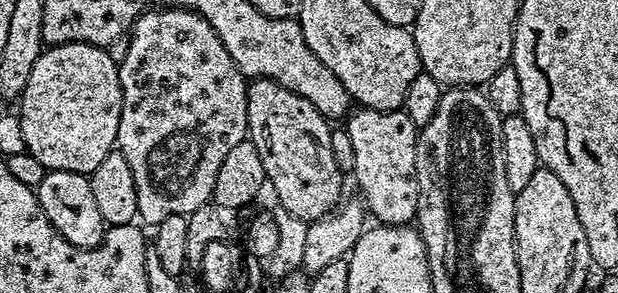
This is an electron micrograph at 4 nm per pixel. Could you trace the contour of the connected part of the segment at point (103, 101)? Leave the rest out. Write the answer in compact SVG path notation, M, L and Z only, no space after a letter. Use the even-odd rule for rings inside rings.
M68 42L62 46L49 46L42 49L39 60L35 60L35 68L31 68L31 76L27 80L27 88L23 88L21 93L19 117L23 128L25 149L28 154L35 156L35 160L39 160L39 164L45 166L46 171L62 170L63 172L75 172L76 174L88 176L95 172L95 168L99 168L99 164L103 164L103 156L107 156L115 149L117 133L119 132L119 116L121 115L121 81L119 80L117 67L118 63L115 58L109 55L109 52L103 52L102 47L92 46L86 42Z

